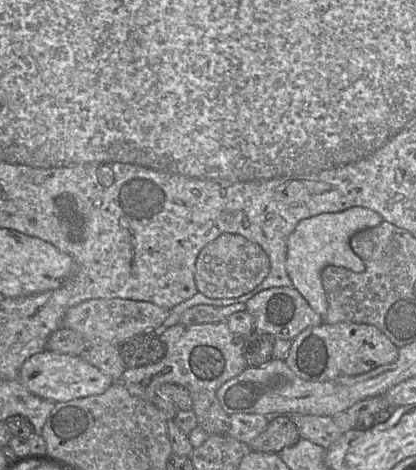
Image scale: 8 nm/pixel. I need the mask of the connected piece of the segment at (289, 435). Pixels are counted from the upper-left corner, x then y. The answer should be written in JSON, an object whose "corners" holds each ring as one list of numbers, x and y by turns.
{"corners":[[279,414,270,416,266,429,245,446,247,450,279,453,284,447,296,444,300,438,291,417]]}

